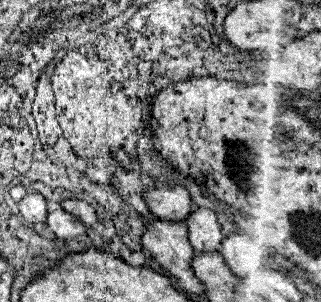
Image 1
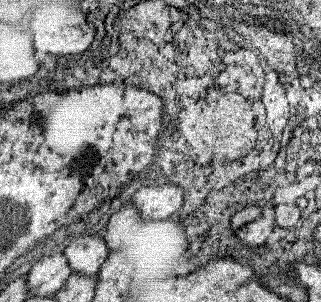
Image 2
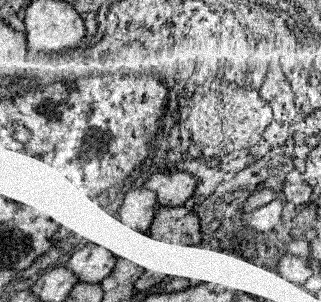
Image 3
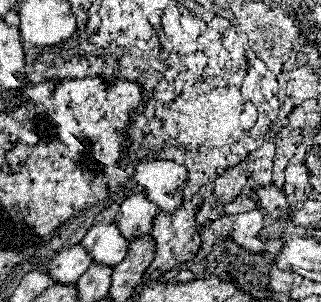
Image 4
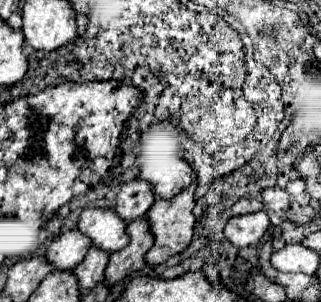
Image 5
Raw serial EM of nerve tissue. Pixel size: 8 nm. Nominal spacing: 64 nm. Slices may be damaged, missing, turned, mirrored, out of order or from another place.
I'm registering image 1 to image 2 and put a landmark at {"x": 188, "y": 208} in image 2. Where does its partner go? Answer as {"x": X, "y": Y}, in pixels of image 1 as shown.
{"x": 133, "y": 200}

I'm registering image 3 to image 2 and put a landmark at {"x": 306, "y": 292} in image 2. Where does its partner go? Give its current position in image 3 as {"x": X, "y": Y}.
{"x": 315, "y": 283}

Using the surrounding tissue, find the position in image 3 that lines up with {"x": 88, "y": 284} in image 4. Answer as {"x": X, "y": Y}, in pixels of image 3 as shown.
{"x": 80, "y": 295}

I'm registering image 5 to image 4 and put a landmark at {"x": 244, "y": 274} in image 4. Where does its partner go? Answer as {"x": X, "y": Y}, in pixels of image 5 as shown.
{"x": 237, "y": 268}

